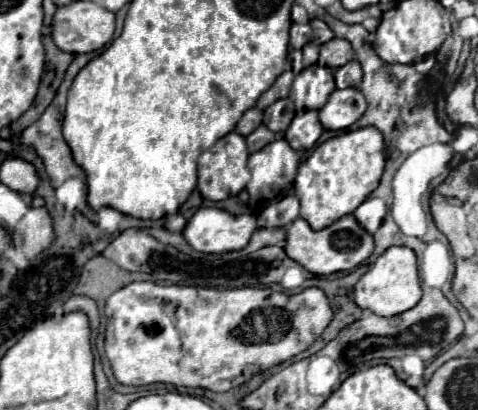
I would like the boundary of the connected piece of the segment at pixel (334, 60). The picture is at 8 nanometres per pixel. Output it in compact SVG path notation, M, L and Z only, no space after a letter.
M333 38L329 40L327 44L321 46L321 56L319 56L319 66L325 66L325 68L341 68L345 66L345 62L351 62L353 60L353 48L347 40L341 40L341 38Z

